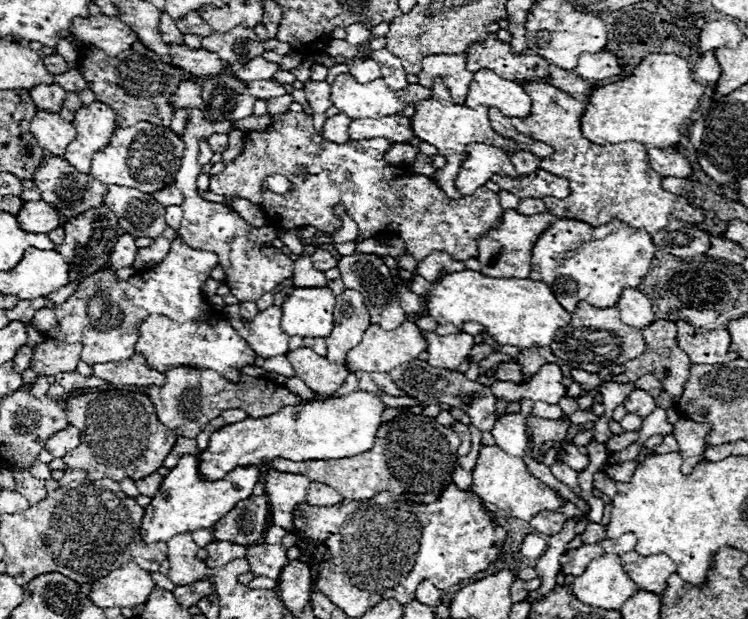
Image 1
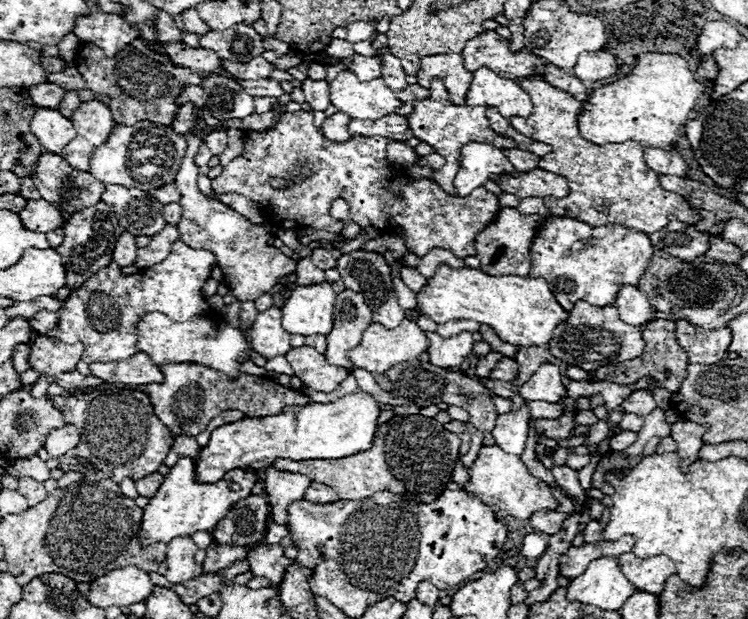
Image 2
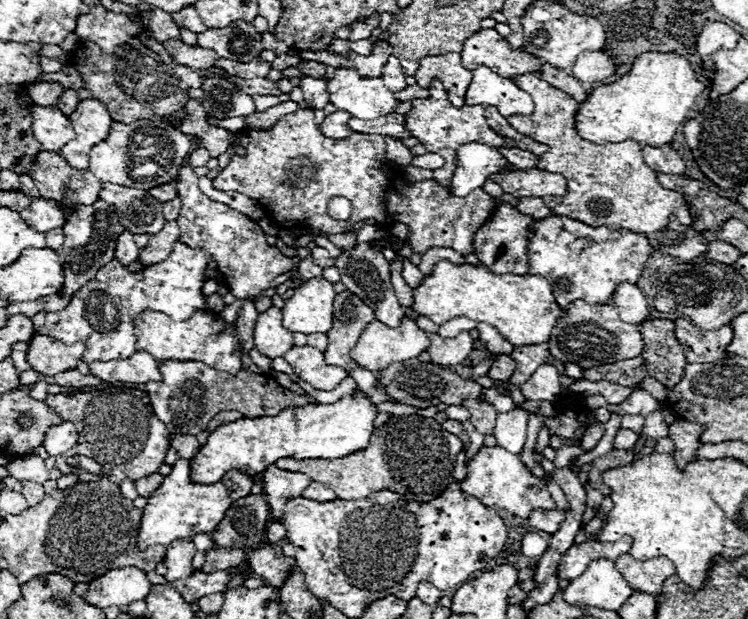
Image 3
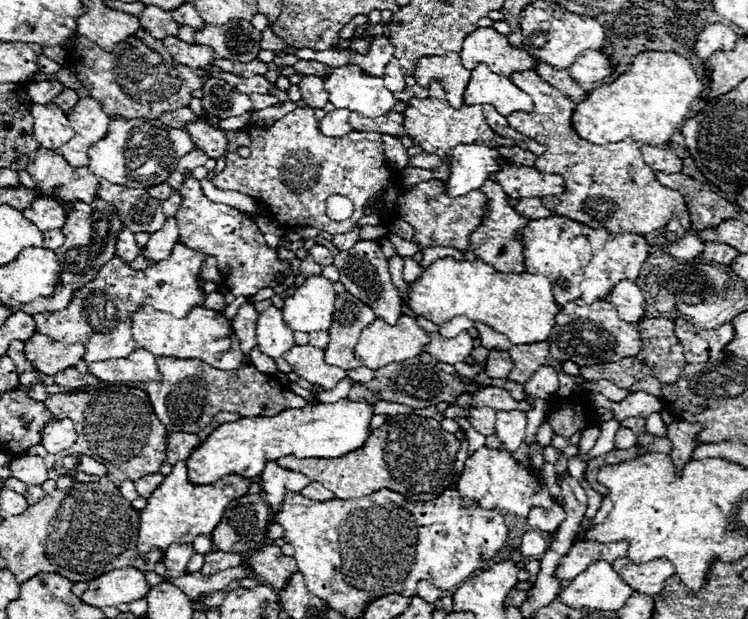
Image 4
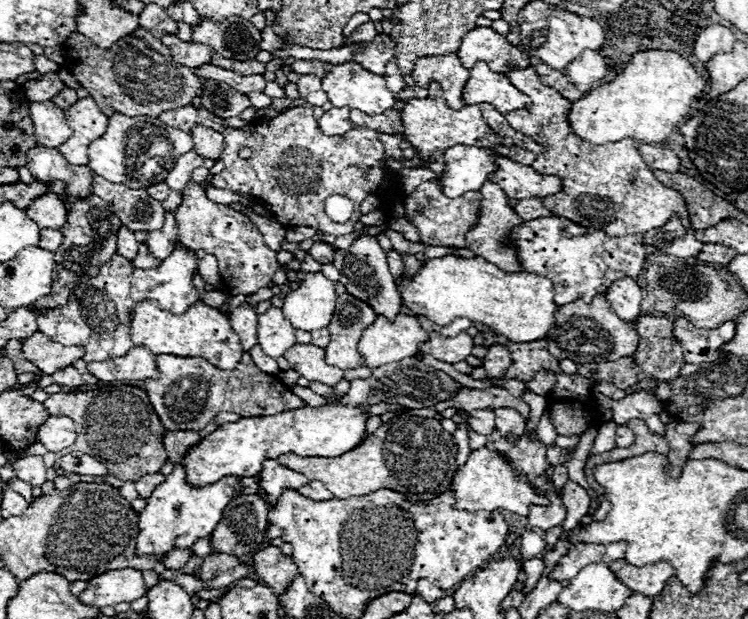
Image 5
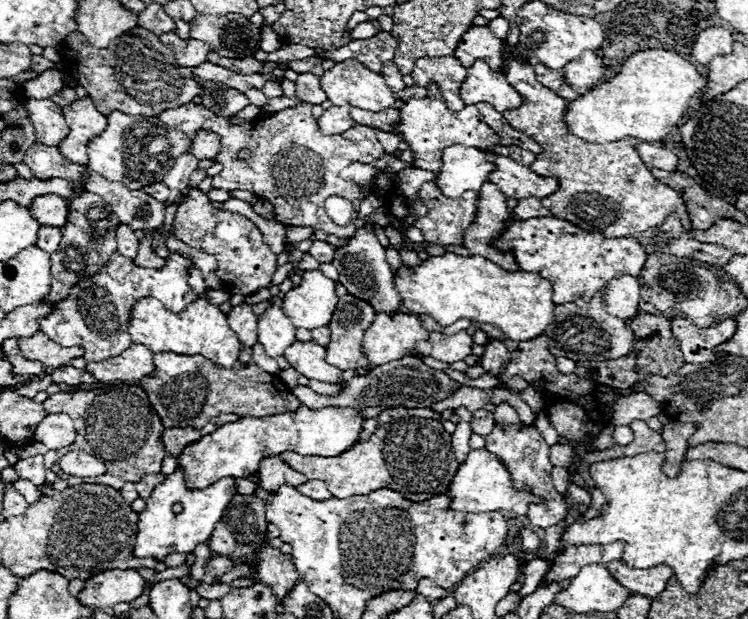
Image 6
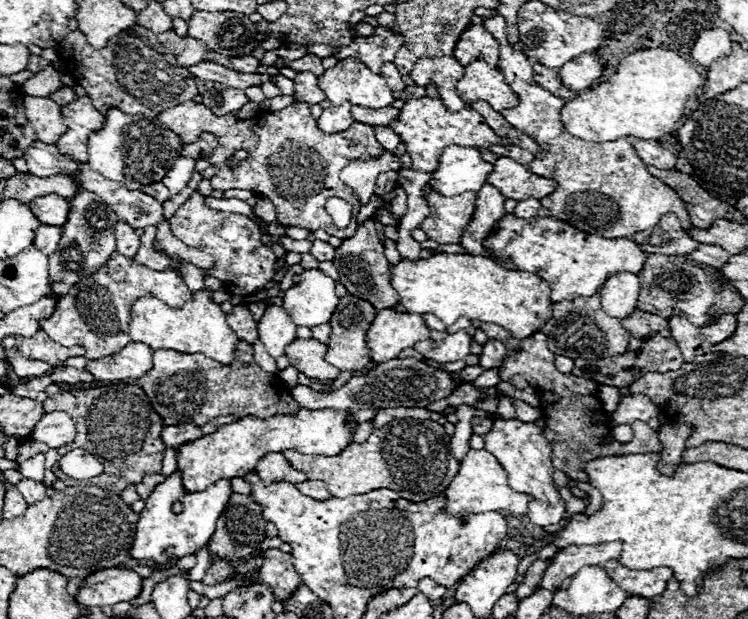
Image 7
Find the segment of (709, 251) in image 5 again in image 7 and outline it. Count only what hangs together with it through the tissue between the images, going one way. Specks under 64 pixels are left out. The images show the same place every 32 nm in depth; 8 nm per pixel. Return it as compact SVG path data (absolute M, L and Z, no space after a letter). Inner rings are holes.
M700 244L700 248L694 250L688 258L690 258L690 260L696 260L696 262L702 262L702 264L708 264L708 266L714 266L714 268L722 268L722 266L728 262L730 252L726 252L726 250L720 248L720 246Z

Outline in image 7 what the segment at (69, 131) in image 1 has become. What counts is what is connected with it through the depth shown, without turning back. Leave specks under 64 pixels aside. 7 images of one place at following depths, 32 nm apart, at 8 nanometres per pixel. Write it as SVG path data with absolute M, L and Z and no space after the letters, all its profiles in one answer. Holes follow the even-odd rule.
M24 96L26 116L36 132L36 138L44 144L56 144L66 132L66 124L60 114L60 106L50 98Z

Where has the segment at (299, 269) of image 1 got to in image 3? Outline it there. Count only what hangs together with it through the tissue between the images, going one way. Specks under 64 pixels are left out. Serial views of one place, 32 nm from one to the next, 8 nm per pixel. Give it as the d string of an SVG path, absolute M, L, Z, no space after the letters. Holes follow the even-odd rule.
M308 256L308 258L300 260L300 264L298 264L298 274L300 274L300 280L302 280L302 282L308 282L308 280L312 280L312 278L322 278L322 268L318 268L318 266L312 262L312 258Z

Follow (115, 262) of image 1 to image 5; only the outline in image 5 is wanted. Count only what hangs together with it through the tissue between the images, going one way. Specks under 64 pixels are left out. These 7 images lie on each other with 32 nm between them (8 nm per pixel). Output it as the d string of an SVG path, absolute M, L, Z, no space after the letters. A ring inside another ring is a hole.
M122 226L118 232L118 252L116 254L124 256L126 260L134 260L138 254L138 246L140 244L136 242L134 232L130 232L126 226Z

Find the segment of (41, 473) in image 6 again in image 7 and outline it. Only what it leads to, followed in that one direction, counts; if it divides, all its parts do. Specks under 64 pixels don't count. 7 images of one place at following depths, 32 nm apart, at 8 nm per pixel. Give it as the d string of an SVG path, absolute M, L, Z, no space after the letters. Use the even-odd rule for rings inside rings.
M36 454L24 462L18 464L18 472L24 476L24 478L30 478L34 482L42 482L44 480L44 454Z

